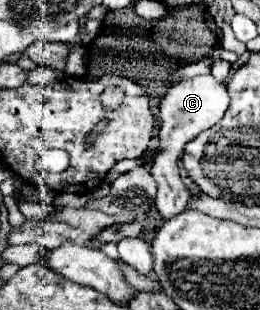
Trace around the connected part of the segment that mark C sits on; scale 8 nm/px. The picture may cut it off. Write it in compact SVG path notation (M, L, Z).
M197 75L193 79L177 79L167 87L167 93L161 97L159 115L161 115L161 131L159 131L159 149L151 163L151 175L157 181L157 197L155 205L163 219L173 217L185 209L187 199L191 197L185 183L179 175L179 159L189 141L193 141L201 131L213 127L223 113L227 111L229 95L225 83L215 81L213 75Z

